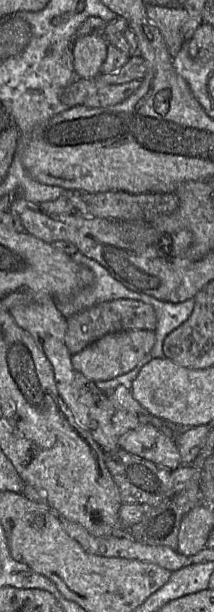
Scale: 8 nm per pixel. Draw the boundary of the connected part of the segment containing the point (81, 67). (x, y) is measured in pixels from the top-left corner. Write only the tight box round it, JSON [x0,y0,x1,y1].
[72,35,108,79]

